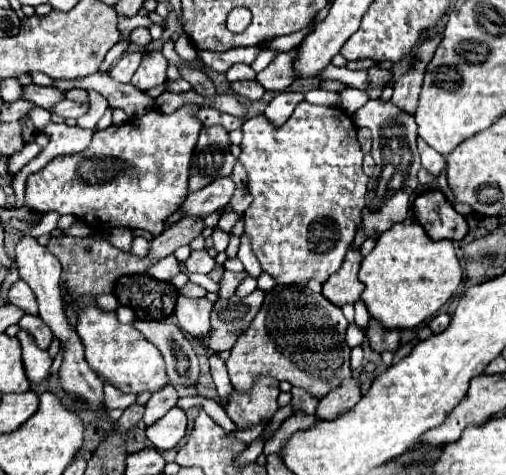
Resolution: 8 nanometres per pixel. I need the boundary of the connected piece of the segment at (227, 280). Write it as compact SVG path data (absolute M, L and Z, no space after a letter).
M224 271L224 275L222 275L222 279L220 279L220 291L218 291L218 295L222 297L222 299L230 299L234 293L236 293L236 287L240 285L240 281L246 277L246 271L242 271L242 273L232 273L232 271Z

